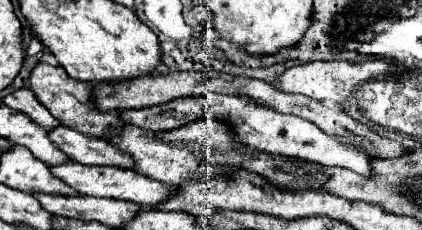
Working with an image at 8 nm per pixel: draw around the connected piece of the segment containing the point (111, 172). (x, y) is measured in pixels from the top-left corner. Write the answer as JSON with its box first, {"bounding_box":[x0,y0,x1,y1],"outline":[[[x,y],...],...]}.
{"bounding_box":[50,159,174,205],"outline":[[[68,159],[62,165],[52,165],[50,167],[52,175],[76,189],[82,195],[92,195],[92,197],[112,197],[112,199],[124,199],[124,201],[134,201],[134,203],[144,203],[144,205],[156,205],[156,201],[164,201],[168,197],[168,189],[174,189],[170,185],[164,185],[160,181],[148,179],[144,175],[138,175],[132,169],[122,169],[122,167],[104,167],[104,165],[82,165],[78,161]]]}

